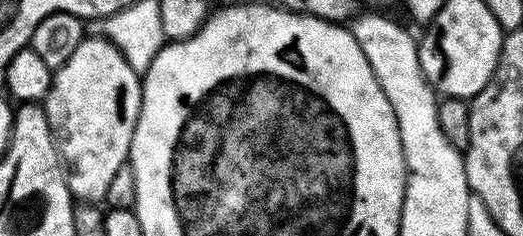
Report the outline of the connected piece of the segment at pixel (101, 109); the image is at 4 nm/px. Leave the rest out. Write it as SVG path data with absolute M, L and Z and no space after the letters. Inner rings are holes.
M105 36L85 37L79 48L75 48L71 60L67 60L67 64L63 64L63 68L54 73L49 94L43 99L43 105L49 127L57 139L57 153L61 155L66 173L65 182L74 199L100 203L111 185L112 178L115 177L115 172L119 172L119 168L129 162L131 140L141 111L141 84L142 79L132 70L123 52Z

